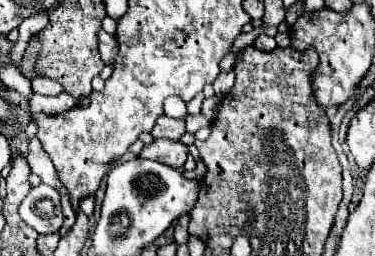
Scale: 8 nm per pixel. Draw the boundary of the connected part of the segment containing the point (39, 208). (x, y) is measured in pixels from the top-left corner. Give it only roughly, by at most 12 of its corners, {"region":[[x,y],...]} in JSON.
{"region":[[33,187],[19,215],[41,235],[57,233],[63,213],[57,189]]}

